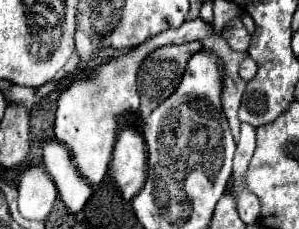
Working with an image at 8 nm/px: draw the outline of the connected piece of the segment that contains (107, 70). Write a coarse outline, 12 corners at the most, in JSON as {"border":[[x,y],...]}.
{"border":[[202,18],[148,38],[60,92],[56,140],[96,186],[138,68],[160,46],[214,34]]}

